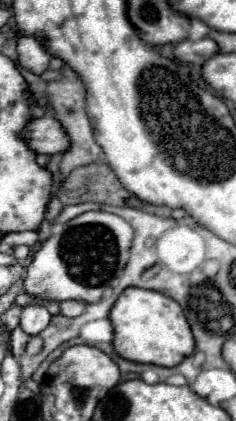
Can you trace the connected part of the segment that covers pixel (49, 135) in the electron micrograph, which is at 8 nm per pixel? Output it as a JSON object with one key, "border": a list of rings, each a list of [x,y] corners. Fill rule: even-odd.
{"border":[[[54,116],[34,118],[32,124],[26,128],[24,138],[28,146],[38,154],[58,154],[70,148],[70,136],[64,126]]]}

